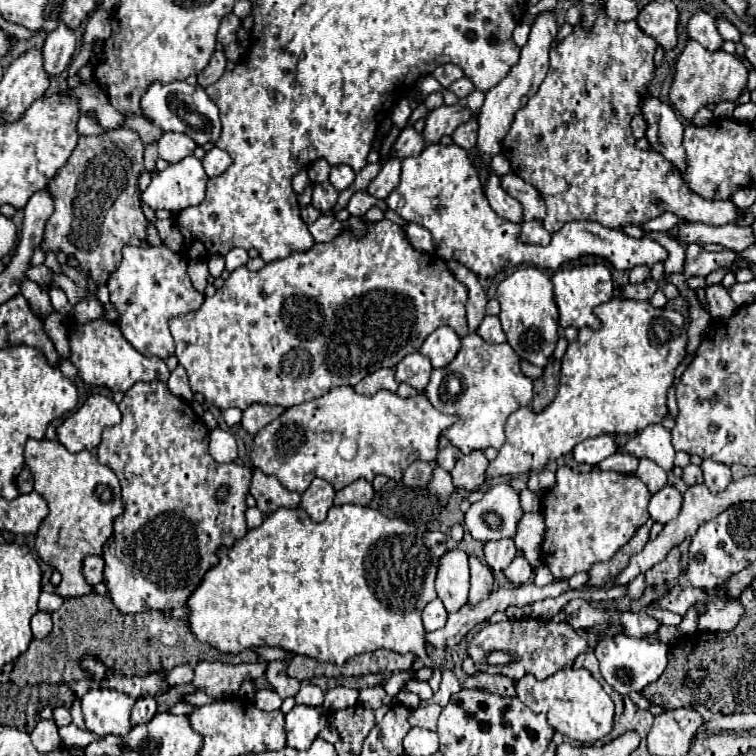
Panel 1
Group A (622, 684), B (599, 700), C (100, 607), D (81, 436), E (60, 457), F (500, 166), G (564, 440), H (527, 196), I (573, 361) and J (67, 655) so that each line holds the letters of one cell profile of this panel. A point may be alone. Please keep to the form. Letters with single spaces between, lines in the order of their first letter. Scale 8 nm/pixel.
A
B
C J
D
E
F
G I
H

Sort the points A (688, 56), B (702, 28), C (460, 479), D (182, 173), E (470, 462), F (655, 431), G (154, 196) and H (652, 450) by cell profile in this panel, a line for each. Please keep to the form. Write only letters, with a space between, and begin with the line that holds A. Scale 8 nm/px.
A
B
C E
D G
F H

